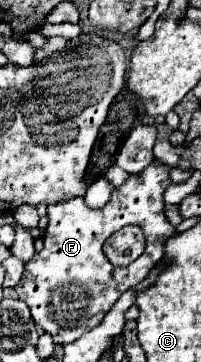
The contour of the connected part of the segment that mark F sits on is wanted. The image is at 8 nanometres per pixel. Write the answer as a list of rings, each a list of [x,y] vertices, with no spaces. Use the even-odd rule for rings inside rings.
[[[156,161],[156,163],[148,165],[148,169],[144,169],[142,173],[130,175],[124,185],[116,187],[112,191],[110,201],[102,209],[90,209],[82,197],[62,201],[56,205],[48,205],[50,225],[44,231],[44,249],[28,261],[22,281],[16,285],[16,293],[30,307],[34,323],[38,327],[42,327],[44,333],[50,333],[56,345],[68,345],[68,343],[76,341],[78,337],[82,337],[84,331],[94,329],[104,319],[108,309],[112,309],[112,305],[118,301],[118,297],[126,289],[138,285],[148,275],[152,265],[156,265],[156,261],[160,261],[160,257],[164,255],[164,241],[168,241],[168,237],[172,233],[176,233],[164,215],[162,195],[168,185],[170,185],[168,167]],[[128,223],[138,223],[144,229],[146,251],[140,259],[136,259],[138,263],[132,263],[128,267],[112,267],[112,263],[102,253],[102,245],[112,233],[118,231],[118,227],[124,227]]]

